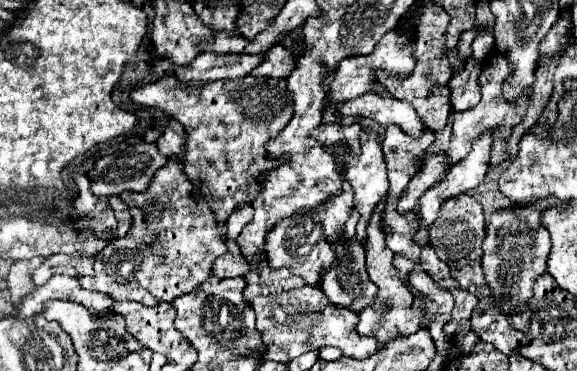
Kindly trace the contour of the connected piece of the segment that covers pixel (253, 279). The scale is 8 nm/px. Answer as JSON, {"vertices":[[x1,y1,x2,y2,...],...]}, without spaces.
{"vertices":[[259,252,253,258,247,258,247,264,251,270,243,276,247,286,255,288,255,296,271,296,271,294,281,294,291,288,303,288,305,280,299,276,293,276,285,268,273,270,267,264,265,252]]}

